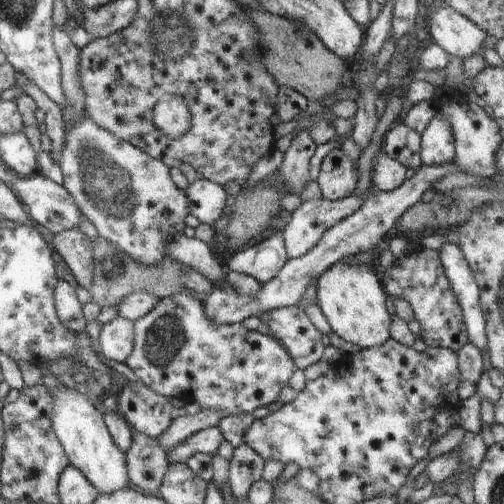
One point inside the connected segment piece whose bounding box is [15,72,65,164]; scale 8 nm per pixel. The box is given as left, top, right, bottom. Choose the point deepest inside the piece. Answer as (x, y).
(54, 125)

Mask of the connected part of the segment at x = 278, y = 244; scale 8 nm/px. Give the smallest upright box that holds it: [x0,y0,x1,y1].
[228,231,287,283]

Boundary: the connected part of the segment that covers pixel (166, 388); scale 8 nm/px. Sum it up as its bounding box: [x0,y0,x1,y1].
[125,291,295,418]

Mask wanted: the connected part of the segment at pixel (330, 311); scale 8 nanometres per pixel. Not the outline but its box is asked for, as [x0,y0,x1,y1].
[316,264,392,350]

